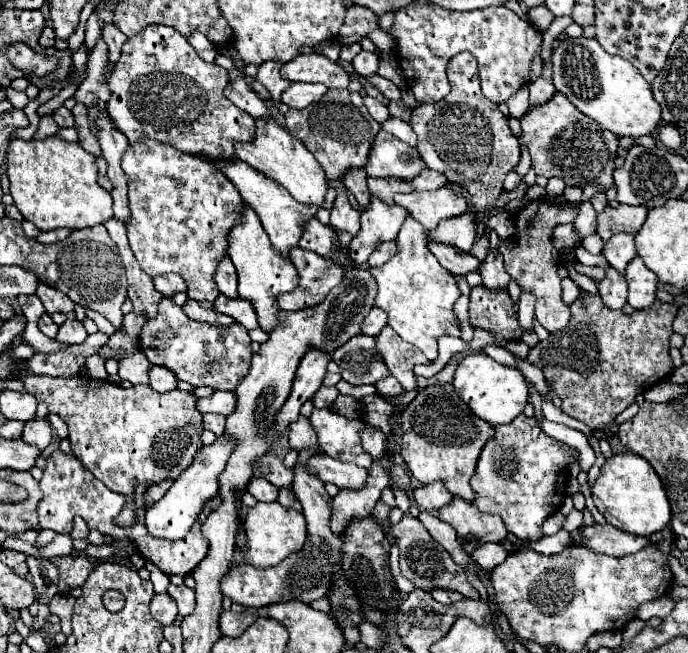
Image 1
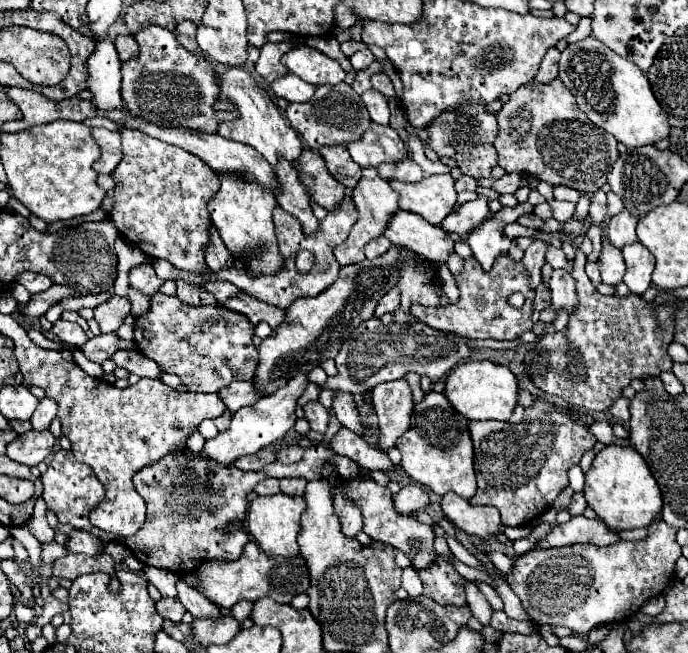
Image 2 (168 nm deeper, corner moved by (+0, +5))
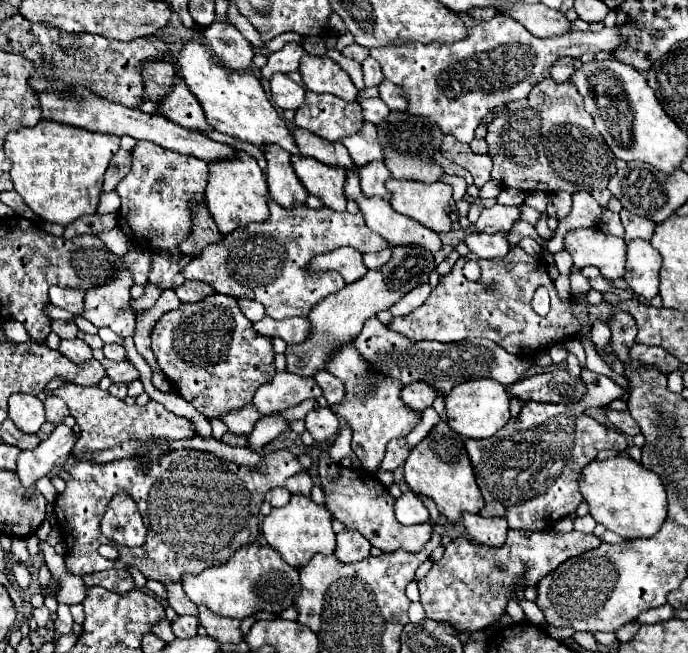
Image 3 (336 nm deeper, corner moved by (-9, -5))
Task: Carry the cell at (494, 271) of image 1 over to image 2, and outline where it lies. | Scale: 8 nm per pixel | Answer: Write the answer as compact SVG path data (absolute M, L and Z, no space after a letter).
M529 202L517 204L515 208L501 208L491 220L483 222L479 228L475 228L475 232L469 234L467 244L471 246L477 262L483 266L485 272L489 272L493 268L493 262L501 256L507 254L511 240L503 234L503 226L509 222L517 222L519 216L531 214L533 208Z

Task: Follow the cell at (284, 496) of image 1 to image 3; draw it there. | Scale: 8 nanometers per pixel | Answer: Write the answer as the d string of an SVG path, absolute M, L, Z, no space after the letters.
M298 472L294 474L292 478L288 478L286 482L286 488L292 492L292 494L310 494L312 490L312 478L308 472Z

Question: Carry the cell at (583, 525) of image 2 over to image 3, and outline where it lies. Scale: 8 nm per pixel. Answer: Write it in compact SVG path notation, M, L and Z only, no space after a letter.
M510 530L502 548L488 548L466 536L458 536L446 546L442 560L418 580L420 602L430 620L446 622L458 632L478 632L506 612L508 600L516 598L518 580L522 576L522 588L538 586L540 578L556 570L562 562L596 546L600 546L600 540L594 534L582 534L576 530L568 534L556 534L550 530Z

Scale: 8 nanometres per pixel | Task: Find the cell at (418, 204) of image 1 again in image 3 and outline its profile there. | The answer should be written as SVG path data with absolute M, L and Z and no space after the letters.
M388 178L386 188L392 198L390 204L396 212L416 220L418 224L442 234L448 232L452 222L444 208L452 200L452 188L444 182L416 182L416 180L396 180Z

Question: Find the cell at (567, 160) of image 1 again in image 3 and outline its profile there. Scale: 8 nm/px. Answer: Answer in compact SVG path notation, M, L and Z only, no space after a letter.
M544 78L544 82L538 82L526 98L508 102L506 108L488 124L486 142L494 164L490 174L492 180L522 192L594 192L604 190L610 176L616 174L616 156L608 150L604 138L600 138L592 116L584 110L582 98L570 80L552 82L552 78Z

